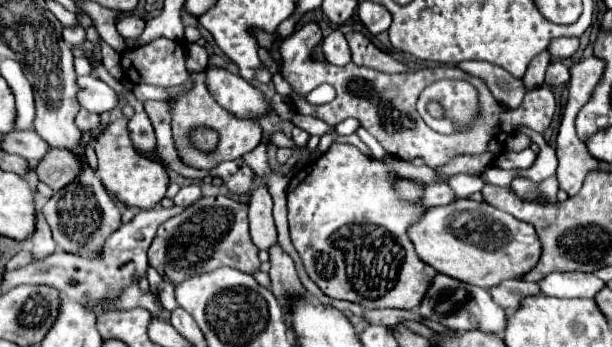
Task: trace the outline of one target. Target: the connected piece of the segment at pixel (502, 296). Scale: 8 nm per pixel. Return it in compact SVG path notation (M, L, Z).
M507 280L507 282L491 288L489 292L499 306L505 306L505 310L511 310L511 312L515 312L521 306L523 298L541 294L539 284L523 282L523 280Z

